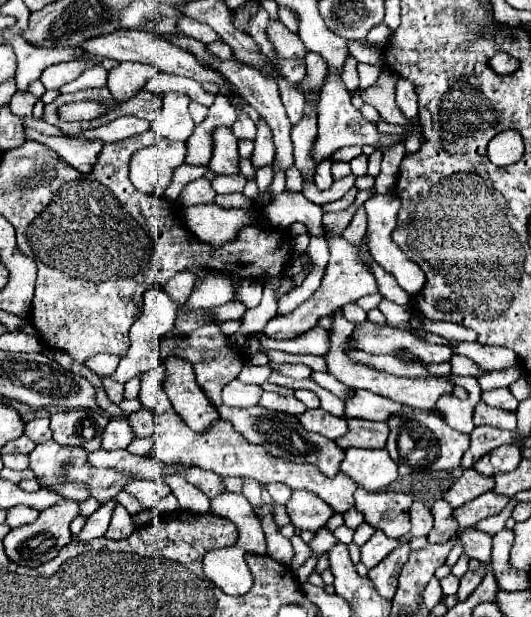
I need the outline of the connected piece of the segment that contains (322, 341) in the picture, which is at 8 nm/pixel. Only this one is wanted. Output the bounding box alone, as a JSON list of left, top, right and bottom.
[262,327,328,355]

